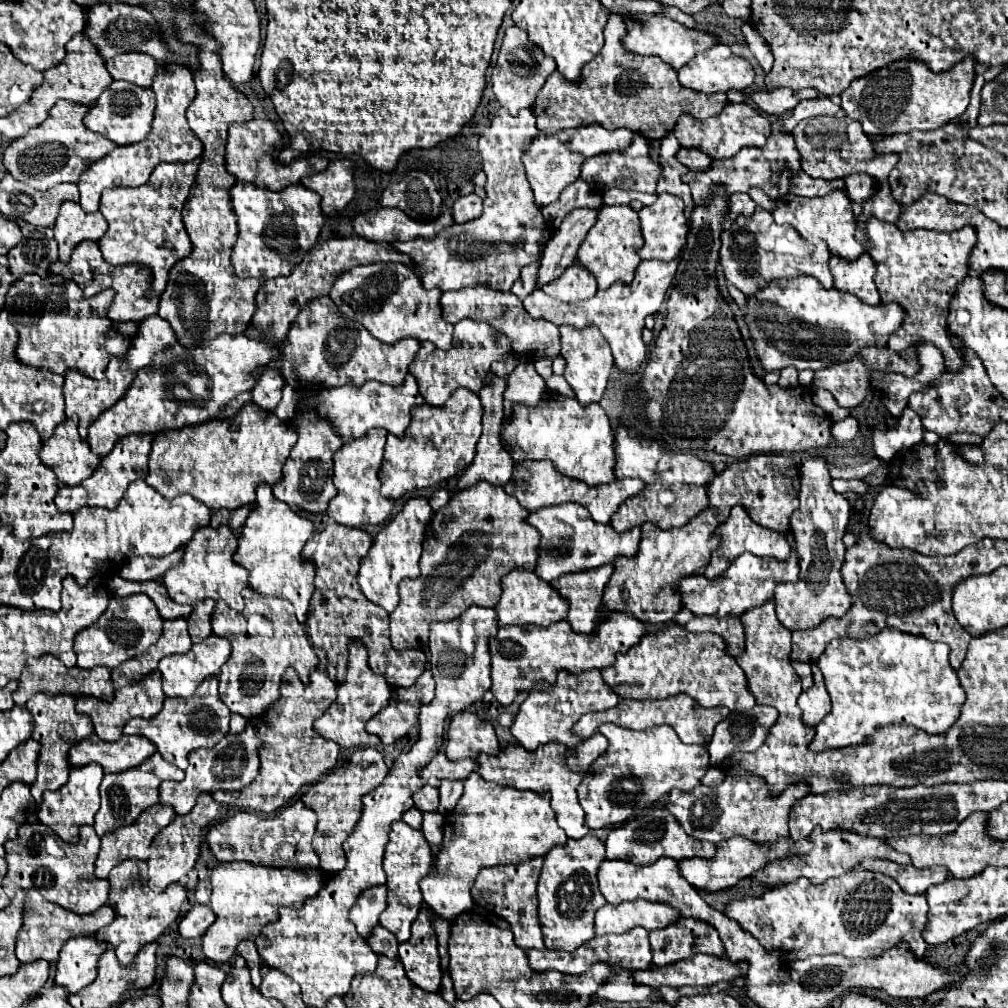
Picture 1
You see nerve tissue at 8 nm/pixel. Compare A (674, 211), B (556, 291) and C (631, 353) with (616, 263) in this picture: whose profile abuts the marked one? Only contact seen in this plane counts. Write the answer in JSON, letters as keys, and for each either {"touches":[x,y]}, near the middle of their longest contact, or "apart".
{"A":{"touches":[642,236]},"B":{"touches":[589,272]},"C":{"touches":[622,281]}}

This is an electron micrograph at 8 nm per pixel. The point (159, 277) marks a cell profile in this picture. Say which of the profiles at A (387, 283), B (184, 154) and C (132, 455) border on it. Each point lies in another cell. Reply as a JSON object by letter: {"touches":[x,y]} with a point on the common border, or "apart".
{"A":"apart","B":{"touches":[148,178]},"C":"apart"}

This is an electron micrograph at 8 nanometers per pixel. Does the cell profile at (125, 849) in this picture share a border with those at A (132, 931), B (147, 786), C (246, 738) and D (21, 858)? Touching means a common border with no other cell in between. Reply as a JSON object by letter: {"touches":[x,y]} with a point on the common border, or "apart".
{"A":{"touches":[123,861]},"B":{"touches":[129,824]},"C":{"touches":[169,807]},"D":{"touches":[96,859]}}

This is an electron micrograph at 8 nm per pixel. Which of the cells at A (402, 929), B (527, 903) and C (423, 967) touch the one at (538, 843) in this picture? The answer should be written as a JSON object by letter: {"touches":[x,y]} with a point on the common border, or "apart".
{"A":{"touches":[424,876]},"B":{"touches":[491,867]},"C":{"touches":[430,908]}}

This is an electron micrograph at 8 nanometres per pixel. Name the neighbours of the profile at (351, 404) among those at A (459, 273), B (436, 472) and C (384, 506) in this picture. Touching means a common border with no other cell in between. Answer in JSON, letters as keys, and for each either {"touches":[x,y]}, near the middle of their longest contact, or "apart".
{"A":"apart","B":{"touches":[408,424]},"C":{"touches":[366,432]}}

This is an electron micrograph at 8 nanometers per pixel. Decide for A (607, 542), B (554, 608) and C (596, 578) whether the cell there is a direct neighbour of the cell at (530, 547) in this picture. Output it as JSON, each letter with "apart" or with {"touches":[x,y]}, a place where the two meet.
{"A":{"touches":[538,542]},"B":{"touches":[504,575]},"C":"apart"}

